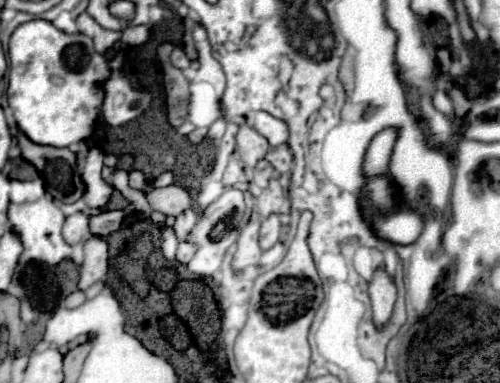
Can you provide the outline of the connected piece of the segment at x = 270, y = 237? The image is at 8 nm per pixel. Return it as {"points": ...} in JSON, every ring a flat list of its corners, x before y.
{"points":[[272,215,262,223,260,245,262,249,270,249,278,239,280,239,280,221,278,221,278,215]]}

